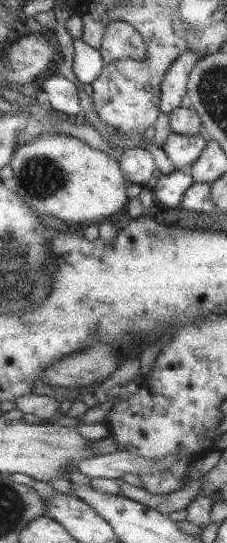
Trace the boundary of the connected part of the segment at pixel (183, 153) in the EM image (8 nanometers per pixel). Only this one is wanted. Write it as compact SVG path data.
M171 133L163 150L177 170L190 170L201 157L203 150L208 146L202 135L181 135Z

